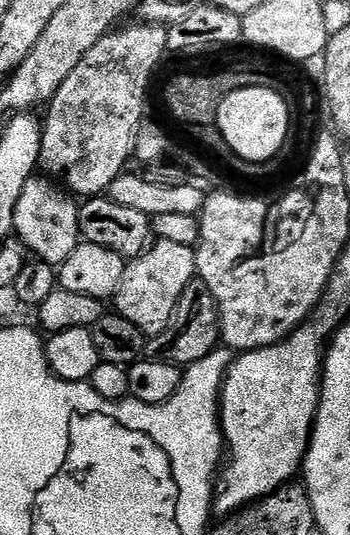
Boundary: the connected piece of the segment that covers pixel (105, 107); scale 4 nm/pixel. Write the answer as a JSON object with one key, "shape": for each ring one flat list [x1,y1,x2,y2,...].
{"shape":[[159,23,138,24,106,33,89,51,85,51,85,59,73,67,69,79,57,87,57,95,53,95,46,106,47,121,45,117,42,122,39,165,48,178,54,179,76,198,90,199,106,194,120,173,128,168,127,160,132,160,135,134,139,131,140,123,145,120,143,104,147,101,147,88,151,85,151,76,159,60,167,53,166,28]]}

